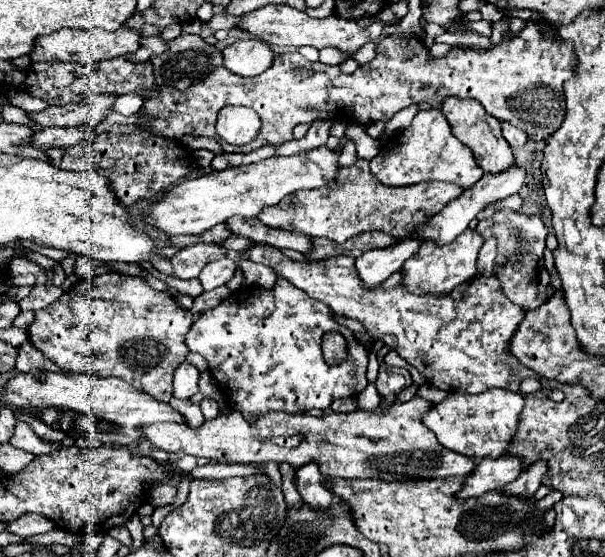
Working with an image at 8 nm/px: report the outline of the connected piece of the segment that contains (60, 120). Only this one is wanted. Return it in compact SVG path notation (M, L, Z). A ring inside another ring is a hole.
M91 96L77 104L65 106L47 106L41 112L29 112L27 118L39 124L41 128L49 126L81 126L81 124L97 124L105 114L111 112L111 106L117 98L109 96Z

